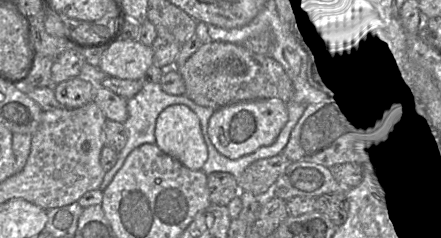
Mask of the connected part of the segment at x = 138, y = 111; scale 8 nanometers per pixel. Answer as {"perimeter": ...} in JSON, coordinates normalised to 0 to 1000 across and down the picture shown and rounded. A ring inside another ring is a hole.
{"perimeter":[[[324,345],[320,378],[299,412],[288,416],[290,500],[281,513],[290,584],[279,626],[268,643],[263,689],[243,723],[224,794],[236,803],[263,727],[281,689],[288,655],[322,605],[354,605],[354,508],[376,450],[395,437],[424,445],[426,408],[376,391],[361,349]]]}

